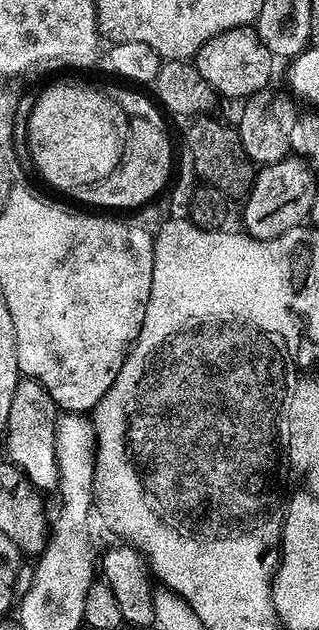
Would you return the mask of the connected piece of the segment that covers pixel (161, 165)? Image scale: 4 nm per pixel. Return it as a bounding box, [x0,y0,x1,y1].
[75,117,173,211]

